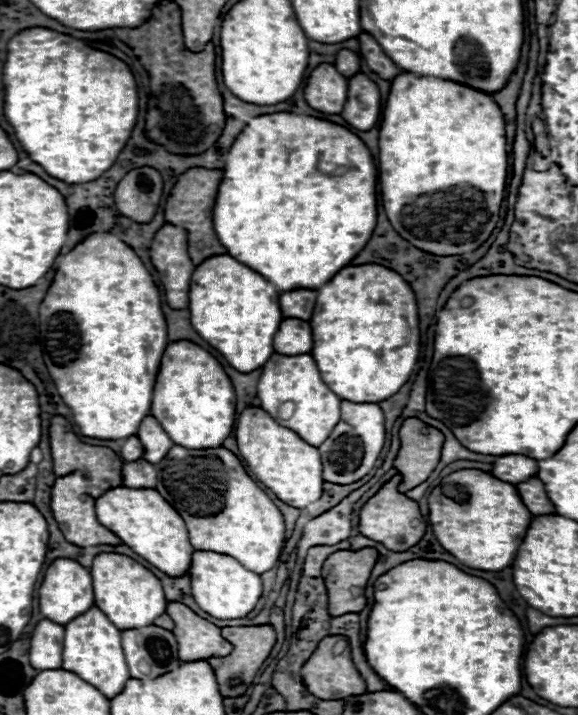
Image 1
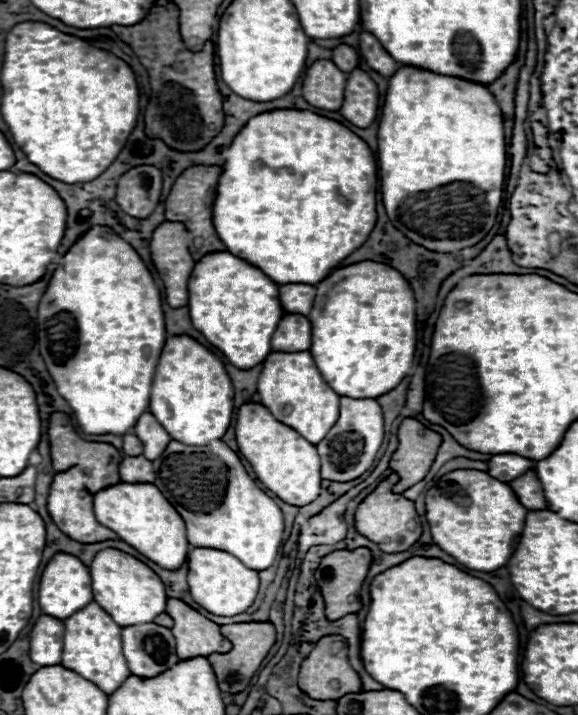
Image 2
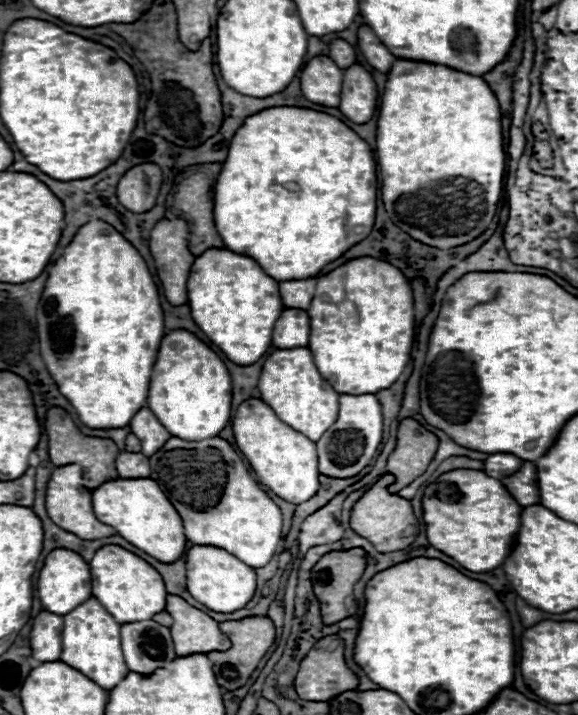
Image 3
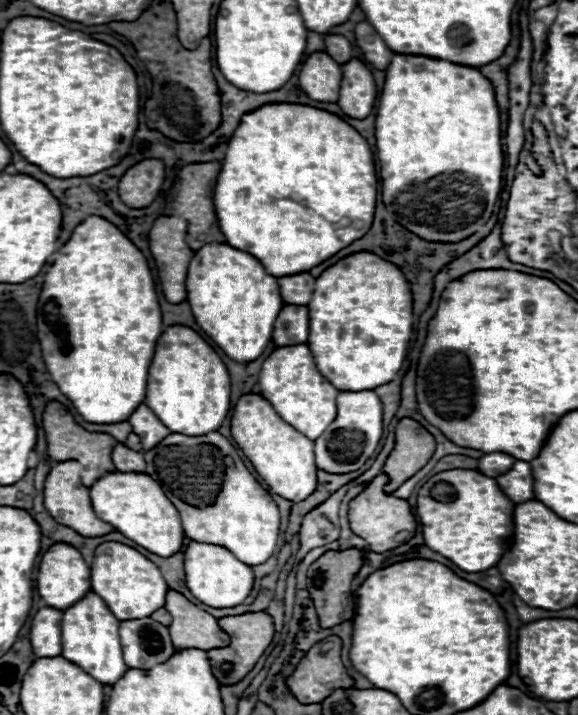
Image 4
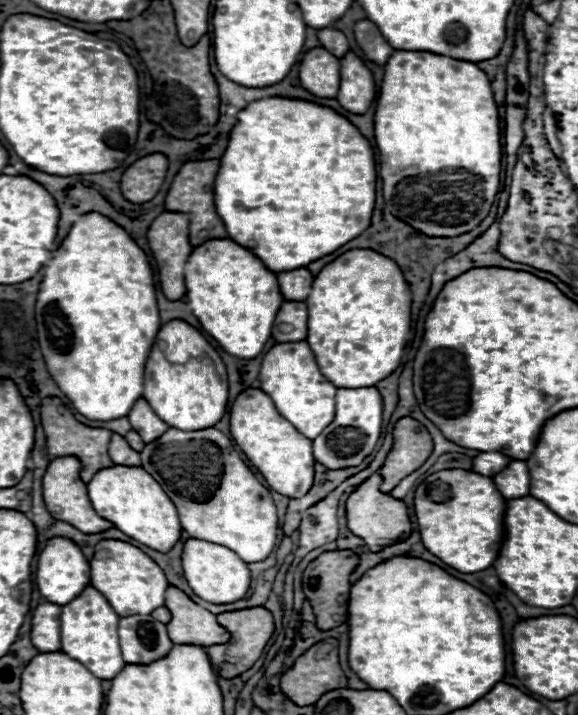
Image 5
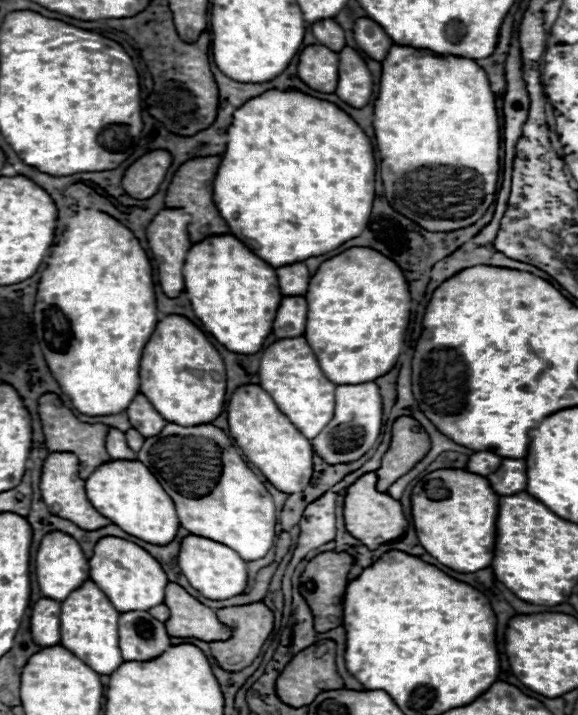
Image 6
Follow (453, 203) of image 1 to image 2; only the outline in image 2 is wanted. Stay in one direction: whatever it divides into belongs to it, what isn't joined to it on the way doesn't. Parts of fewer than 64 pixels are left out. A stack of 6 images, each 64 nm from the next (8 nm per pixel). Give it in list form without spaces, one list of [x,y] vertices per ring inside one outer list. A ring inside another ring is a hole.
[[[398,68],[390,78],[378,124],[378,176],[390,222],[414,244],[434,252],[458,252],[478,244],[494,226],[506,178],[502,112],[488,88],[418,68]]]

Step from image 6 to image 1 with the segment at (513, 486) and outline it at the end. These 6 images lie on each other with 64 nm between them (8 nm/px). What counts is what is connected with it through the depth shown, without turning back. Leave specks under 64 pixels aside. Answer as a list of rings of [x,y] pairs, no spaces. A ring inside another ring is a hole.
[[[530,478],[526,482],[516,484],[516,490],[520,492],[522,502],[534,516],[544,516],[544,514],[556,514],[554,504],[546,496],[546,488],[538,478]]]

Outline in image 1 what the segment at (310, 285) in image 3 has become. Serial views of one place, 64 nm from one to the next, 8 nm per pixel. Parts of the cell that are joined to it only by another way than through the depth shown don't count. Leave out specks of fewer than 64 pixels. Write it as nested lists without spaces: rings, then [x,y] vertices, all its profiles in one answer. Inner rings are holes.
[[[290,290],[280,292],[282,316],[296,316],[300,320],[310,320],[316,304],[316,292],[312,290]]]

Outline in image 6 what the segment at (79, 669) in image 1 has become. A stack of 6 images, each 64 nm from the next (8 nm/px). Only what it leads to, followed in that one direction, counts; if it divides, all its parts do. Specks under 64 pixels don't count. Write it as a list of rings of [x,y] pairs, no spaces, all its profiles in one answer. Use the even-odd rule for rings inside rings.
[[[88,580],[82,588],[78,588],[78,592],[74,592],[74,596],[70,596],[70,600],[66,600],[66,604],[62,604],[60,644],[94,672],[110,676],[124,662],[118,648],[118,616],[120,612],[114,610],[106,594],[92,580]]]

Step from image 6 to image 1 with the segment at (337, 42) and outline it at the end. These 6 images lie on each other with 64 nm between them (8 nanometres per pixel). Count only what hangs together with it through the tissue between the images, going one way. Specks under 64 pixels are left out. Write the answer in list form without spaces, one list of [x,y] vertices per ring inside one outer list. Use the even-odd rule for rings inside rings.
[[[340,50],[338,56],[336,56],[336,68],[342,76],[346,78],[352,78],[354,74],[360,72],[360,58],[358,54],[350,52],[350,50]]]

